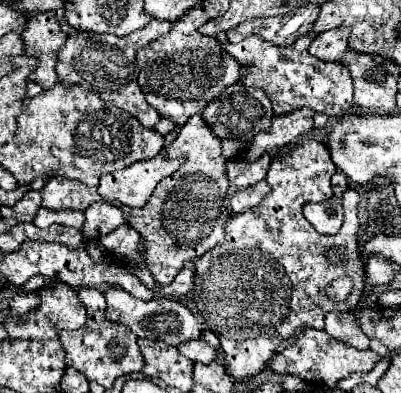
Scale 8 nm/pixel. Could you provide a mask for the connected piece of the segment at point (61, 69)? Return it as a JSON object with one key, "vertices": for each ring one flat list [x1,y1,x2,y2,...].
{"vertices":[[153,19,143,29,137,29,125,37,117,37,109,33,89,33,89,31,71,35,63,43,63,47,57,51,57,65,55,65,57,81,65,85,79,85,79,87,85,87,87,91,95,91,103,101,111,101,115,107,123,107,123,111,129,111,133,117,137,117,143,127,153,129,153,125,157,125,161,117,145,101,145,95,137,85,139,67,137,67,135,55,139,47,151,43,161,35,167,35,169,29,171,29,171,23]]}

